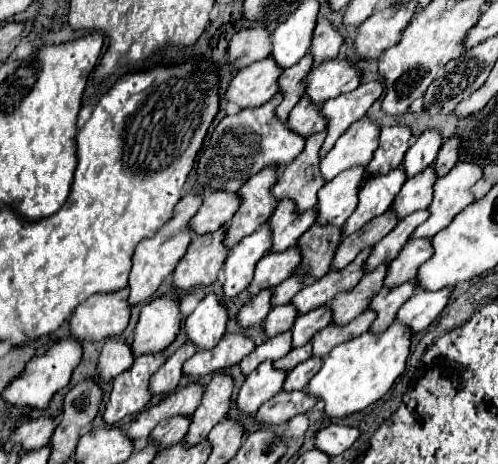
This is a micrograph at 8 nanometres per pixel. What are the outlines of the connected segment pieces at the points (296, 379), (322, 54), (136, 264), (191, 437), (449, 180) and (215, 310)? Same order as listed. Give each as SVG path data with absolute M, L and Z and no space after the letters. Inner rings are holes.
M309 358L307 362L301 362L299 366L295 366L291 372L287 372L287 378L285 378L283 390L287 390L287 392L303 390L303 388L307 386L307 382L319 372L321 364L323 364L323 362L317 360L317 358Z
M319 20L313 30L313 40L309 46L309 54L313 56L313 68L323 64L325 60L333 60L343 46L343 38L339 30L335 30L327 20Z
M187 194L181 198L179 206L175 208L175 216L153 236L153 238L145 238L143 242L137 244L135 248L135 254L133 254L133 268L129 272L129 306L135 306L139 302L145 302L159 286L161 282L171 276L173 272L173 266L177 266L177 262L181 260L181 256L185 254L189 242L191 242L191 232L187 228L191 216L197 212L197 208L201 206L203 202L203 196L193 196L193 194Z
M215 374L209 386L205 388L199 408L191 416L191 426L189 432L185 434L185 444L189 448L203 442L209 430L225 418L231 404L231 392L233 392L233 378L227 374Z
M459 162L455 164L447 176L443 178L437 178L435 182L435 196L433 196L433 202L429 206L429 218L415 228L415 232L411 234L411 238L433 238L439 230L447 228L453 218L463 210L467 208L471 202L473 202L473 196L469 192L469 188L481 178L481 170L477 170L477 166L471 166L469 162Z
M207 294L195 312L185 320L187 340L197 346L197 350L211 350L219 344L225 334L227 310L217 302L215 294Z

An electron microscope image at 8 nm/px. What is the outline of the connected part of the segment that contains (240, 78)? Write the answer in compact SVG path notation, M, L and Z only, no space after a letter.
M271 58L255 62L253 66L247 66L245 70L239 70L237 76L233 76L229 88L225 90L225 98L227 102L235 102L241 110L257 108L277 92L279 74L281 70L273 66Z

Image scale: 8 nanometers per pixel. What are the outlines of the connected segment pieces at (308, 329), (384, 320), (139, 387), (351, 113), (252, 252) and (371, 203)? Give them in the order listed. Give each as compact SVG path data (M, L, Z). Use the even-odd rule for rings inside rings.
M321 306L321 310L311 310L309 314L299 314L291 328L293 332L293 348L305 346L317 332L321 332L331 318L329 306Z
M415 280L413 282L405 282L403 286L397 286L393 290L387 290L387 288L381 288L381 292L371 300L369 308L377 314L377 318L373 320L369 332L373 334L381 334L387 330L387 326L393 324L395 320L395 314L397 310L407 302L409 296L413 296L417 290L415 286Z
M161 354L135 358L133 366L121 372L113 380L113 388L105 402L105 412L103 412L105 426L117 424L125 416L139 414L147 406L147 402L151 400L151 394L147 390L149 378L153 372L159 370L163 362L165 360Z
M367 82L367 84L359 84L359 88L355 88L349 94L341 94L329 102L323 102L321 114L327 118L327 138L319 152L321 158L327 156L327 152L337 142L337 138L351 124L355 124L357 120L361 120L367 114L371 104L381 94L383 94L383 86L379 82Z
M263 224L257 232L243 238L237 246L229 250L229 256L223 264L223 300L235 298L243 292L253 278L253 268L261 256L269 252L271 246L271 230Z
M403 166L391 170L385 176L377 176L377 178L369 178L367 184L359 190L359 204L353 210L353 214L347 218L347 222L341 228L341 236L351 236L353 232L357 232L363 224L367 224L369 220L377 218L377 214L383 214L389 210L395 194L401 190L401 186L405 184L405 172Z

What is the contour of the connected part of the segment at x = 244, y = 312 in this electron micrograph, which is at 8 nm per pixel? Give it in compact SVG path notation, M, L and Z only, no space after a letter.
M263 290L261 294L257 294L249 304L245 304L239 314L237 314L237 324L241 328L251 328L253 324L261 324L265 320L265 316L271 310L271 290Z

